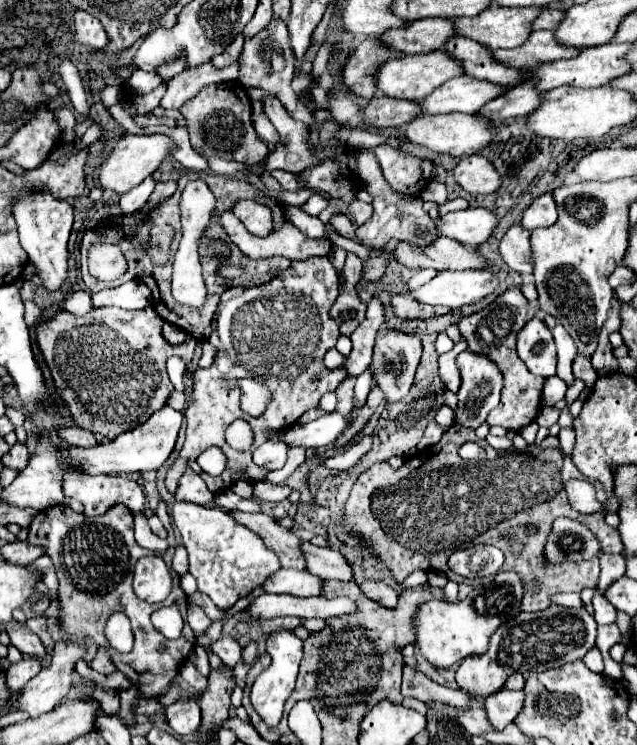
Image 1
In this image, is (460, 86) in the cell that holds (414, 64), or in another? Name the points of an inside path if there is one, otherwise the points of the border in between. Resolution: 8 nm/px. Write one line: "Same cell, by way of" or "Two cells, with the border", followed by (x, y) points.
Two cells, with the border (420, 102), (420, 100), (433, 93), (435, 89), (441, 88), (441, 85), (444, 85), (447, 81), (464, 74)

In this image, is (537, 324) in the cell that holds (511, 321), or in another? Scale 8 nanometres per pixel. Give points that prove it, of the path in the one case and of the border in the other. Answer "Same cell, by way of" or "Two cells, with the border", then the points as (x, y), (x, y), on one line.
Two cells, with the border (530, 318), (530, 321), (519, 331), (516, 340), (516, 350), (521, 361), (527, 366), (527, 369), (533, 375), (544, 378)

